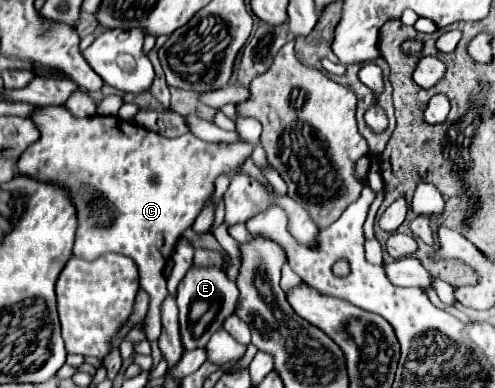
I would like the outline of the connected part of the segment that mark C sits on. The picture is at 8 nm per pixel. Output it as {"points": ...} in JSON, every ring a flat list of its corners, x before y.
{"points":[[37,106,31,120,39,126,41,138,31,144,23,156,17,160,17,170,21,174,31,174,41,182,55,182,65,186,79,212,79,228,73,246,73,254,79,258,99,258,105,252,119,252,135,260,139,266,139,284,149,294,149,314,145,318,145,332,149,340,157,340,161,334,161,304,167,298,167,286,163,278,163,268,171,258,177,240,185,228,189,228,197,214,201,212,205,200,215,190,215,178,225,172,235,174,239,162,251,156,253,146,259,142,261,122,255,118,237,116,237,132,243,138,239,144,209,144,193,134,181,138,163,138,149,132,135,122,125,122,115,116,91,116,91,118,71,118,63,106]]}

